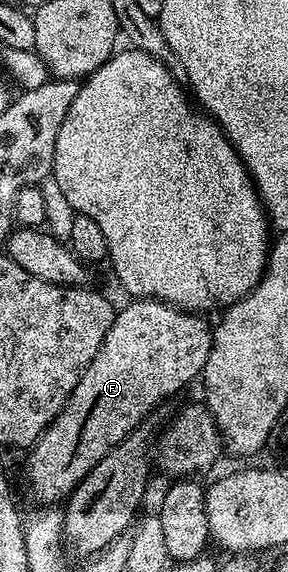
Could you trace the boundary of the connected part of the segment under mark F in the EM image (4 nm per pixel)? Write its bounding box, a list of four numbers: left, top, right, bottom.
[26,298,212,504]

